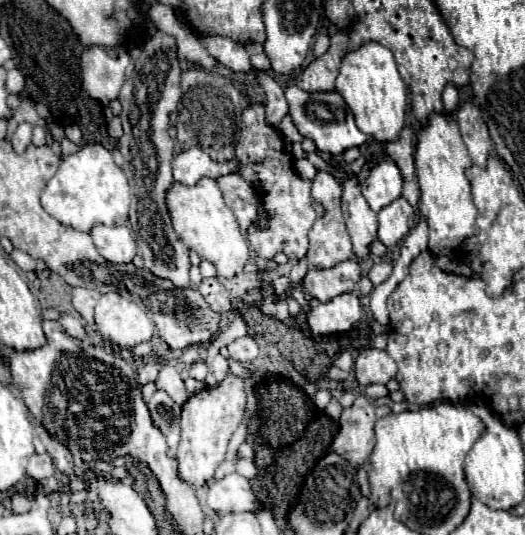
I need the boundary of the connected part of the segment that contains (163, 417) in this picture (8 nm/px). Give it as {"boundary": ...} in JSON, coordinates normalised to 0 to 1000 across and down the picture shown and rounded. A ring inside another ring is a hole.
{"boundary":[[[299,729],[291,736],[291,744],[284,748],[284,766],[291,778],[295,796],[303,796],[303,804],[318,815],[318,830],[322,830],[322,849],[333,852],[337,845],[337,826],[341,826],[341,811],[345,811],[345,796],[341,796],[341,774],[345,774],[345,759],[337,759],[318,733]]]}

